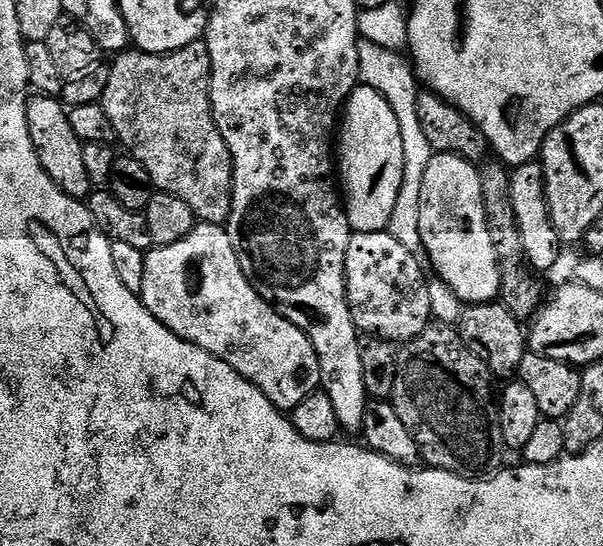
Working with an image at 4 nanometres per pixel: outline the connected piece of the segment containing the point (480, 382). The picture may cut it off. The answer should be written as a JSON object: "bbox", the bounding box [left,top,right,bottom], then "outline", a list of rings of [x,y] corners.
{"bbox":[390,323,506,479],"outline":[[[436,323],[414,340],[405,341],[399,346],[398,379],[394,379],[390,400],[403,425],[409,429],[410,435],[414,435],[414,443],[418,443],[425,466],[445,469],[460,477],[484,479],[495,474],[505,464],[506,450],[500,426],[498,393],[495,388],[492,390],[492,384],[494,378],[487,363],[479,353],[466,347],[459,328]]]}

